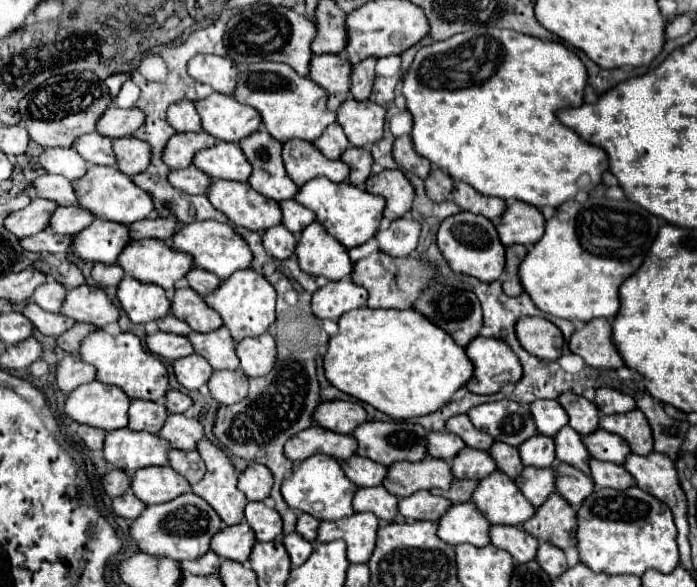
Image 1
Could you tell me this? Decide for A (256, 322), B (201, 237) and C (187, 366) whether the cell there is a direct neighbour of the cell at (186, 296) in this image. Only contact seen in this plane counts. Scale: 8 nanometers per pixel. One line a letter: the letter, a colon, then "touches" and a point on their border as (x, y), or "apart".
A: touches (213, 309)
B: apart
C: apart

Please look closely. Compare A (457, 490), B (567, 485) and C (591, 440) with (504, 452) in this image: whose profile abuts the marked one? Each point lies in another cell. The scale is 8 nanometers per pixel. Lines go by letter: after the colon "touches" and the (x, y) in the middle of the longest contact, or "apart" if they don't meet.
A: apart
B: apart
C: apart

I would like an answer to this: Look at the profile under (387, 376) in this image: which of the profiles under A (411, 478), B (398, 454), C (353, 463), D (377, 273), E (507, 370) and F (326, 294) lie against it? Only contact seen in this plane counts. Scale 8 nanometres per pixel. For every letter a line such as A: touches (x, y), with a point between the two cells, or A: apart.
A: apart
B: touches (400, 420)
C: apart
D: touches (387, 308)
E: touches (470, 363)
F: touches (350, 309)

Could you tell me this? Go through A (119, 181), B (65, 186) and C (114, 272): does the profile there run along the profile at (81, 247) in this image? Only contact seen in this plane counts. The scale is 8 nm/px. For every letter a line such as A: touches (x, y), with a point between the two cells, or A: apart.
A: touches (111, 221)
B: apart
C: touches (103, 263)

